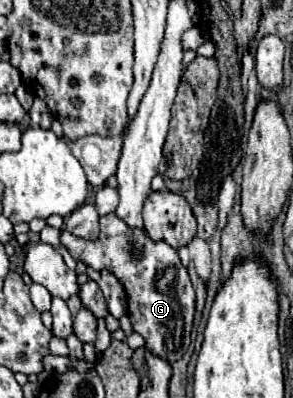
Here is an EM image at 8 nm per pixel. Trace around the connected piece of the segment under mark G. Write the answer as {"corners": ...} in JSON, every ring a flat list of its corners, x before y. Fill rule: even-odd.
{"corners":[[115,213,101,217,101,235,97,241,77,239,69,231,61,233,61,243,73,255,73,259,83,261,85,265,101,271,109,269,125,285,129,297,129,319,133,329,145,339,145,349,151,353,175,363,183,357,191,341,193,315,195,315,195,291,189,281,187,269,181,265,179,255,167,243,153,243,143,231,133,235],[129,243,141,243,143,257,133,259,129,255]]}

